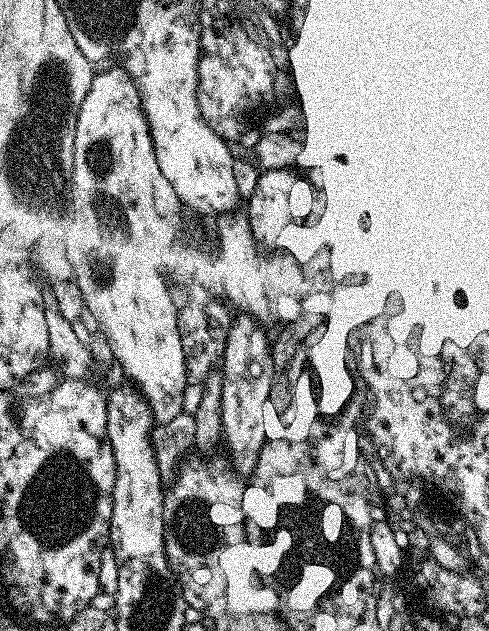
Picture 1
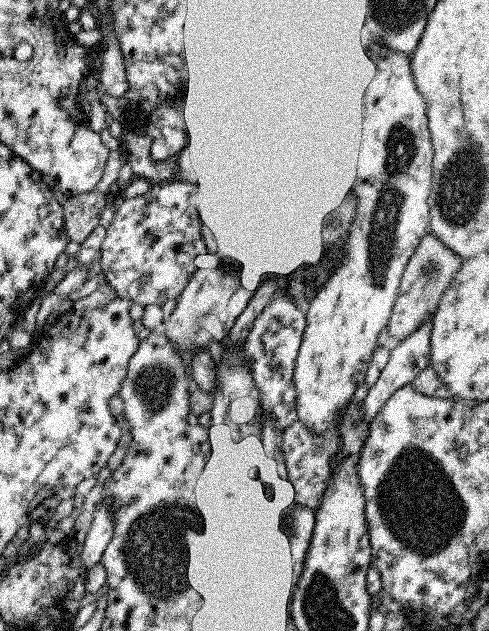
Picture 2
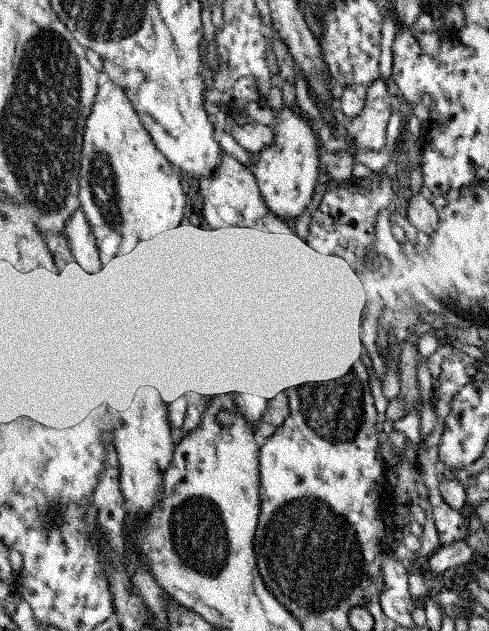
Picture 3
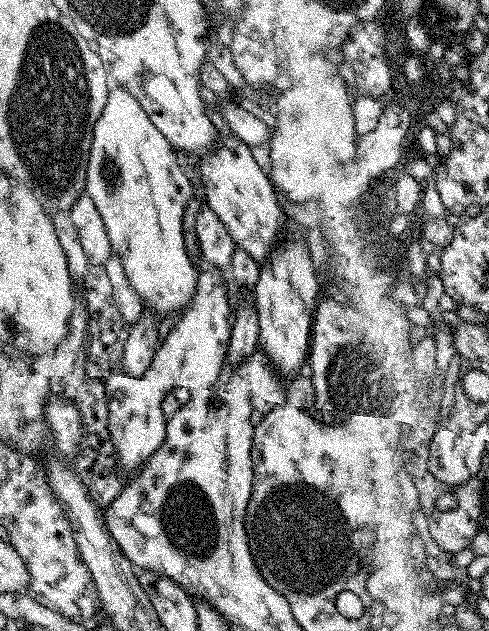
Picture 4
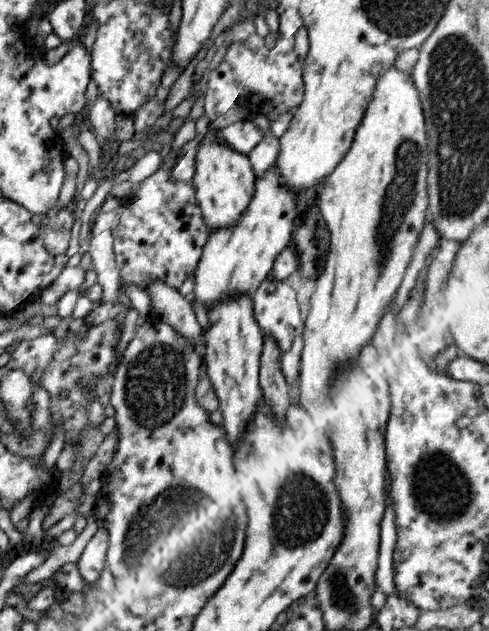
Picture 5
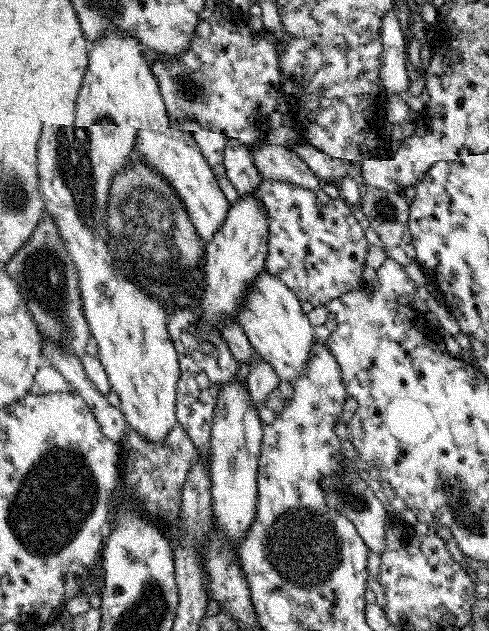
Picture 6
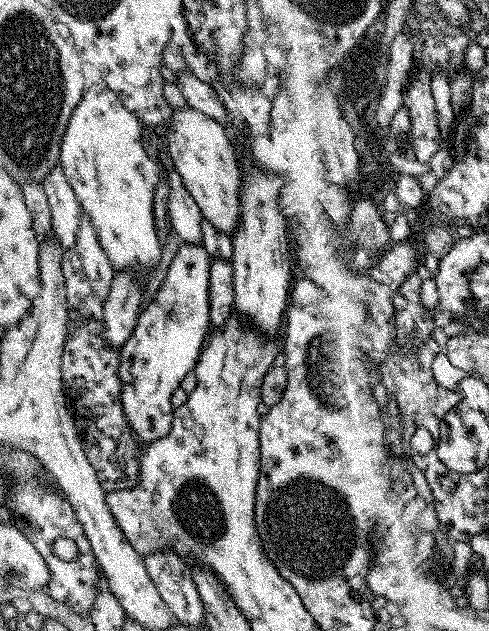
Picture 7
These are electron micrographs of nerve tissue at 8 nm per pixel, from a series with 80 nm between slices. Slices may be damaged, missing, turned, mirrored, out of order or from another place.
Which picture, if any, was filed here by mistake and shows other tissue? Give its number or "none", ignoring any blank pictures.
none

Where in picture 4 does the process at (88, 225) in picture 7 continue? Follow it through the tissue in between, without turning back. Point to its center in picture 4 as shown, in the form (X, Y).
(127, 296)

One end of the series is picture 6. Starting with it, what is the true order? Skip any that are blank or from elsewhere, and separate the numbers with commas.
6, 2, 1, 5, 3, 4, 7

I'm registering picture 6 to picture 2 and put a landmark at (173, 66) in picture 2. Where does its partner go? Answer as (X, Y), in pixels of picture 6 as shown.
(331, 67)

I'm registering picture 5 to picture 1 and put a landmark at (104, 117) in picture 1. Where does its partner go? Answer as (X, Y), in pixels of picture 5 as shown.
(402, 106)

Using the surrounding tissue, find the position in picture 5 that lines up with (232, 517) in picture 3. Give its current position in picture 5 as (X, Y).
(264, 492)

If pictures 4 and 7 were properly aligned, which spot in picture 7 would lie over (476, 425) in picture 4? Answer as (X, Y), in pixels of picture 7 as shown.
(447, 407)

